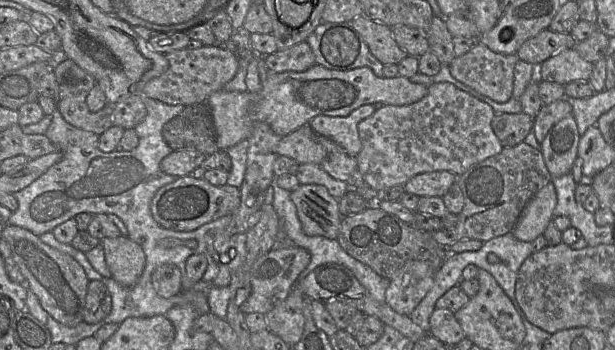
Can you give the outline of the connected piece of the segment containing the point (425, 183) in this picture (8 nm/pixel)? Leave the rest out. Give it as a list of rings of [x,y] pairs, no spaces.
[[[440,170],[418,174],[404,184],[405,192],[419,197],[443,197],[457,182],[458,176],[452,172]]]

